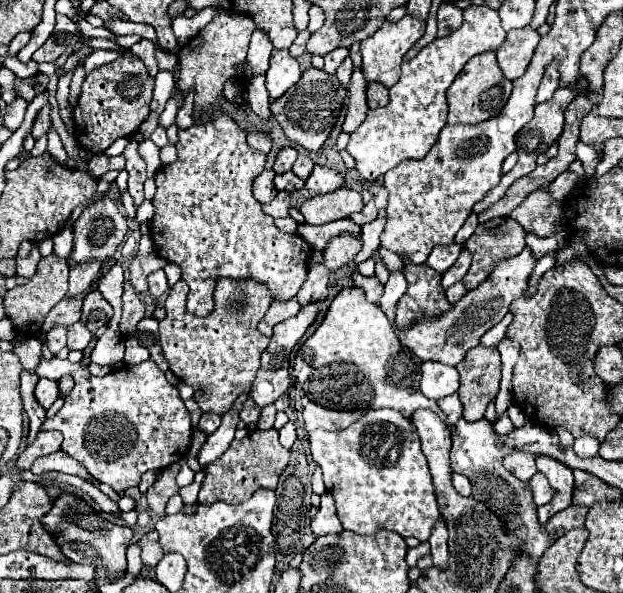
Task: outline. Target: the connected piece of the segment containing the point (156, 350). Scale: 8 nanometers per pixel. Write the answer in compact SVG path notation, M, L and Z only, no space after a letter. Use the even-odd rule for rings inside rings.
M143 318L137 324L133 336L125 340L125 364L139 364L153 360L161 370L167 370L167 360L159 346L159 322L155 318Z

